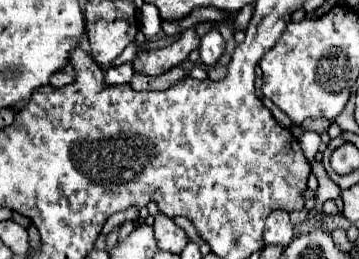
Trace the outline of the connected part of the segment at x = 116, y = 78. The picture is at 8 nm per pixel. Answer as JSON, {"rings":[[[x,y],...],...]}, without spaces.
{"rings":[[[126,62],[122,66],[110,66],[106,70],[106,82],[108,84],[128,84],[134,74],[136,74],[136,70],[134,70],[132,62]]]}

